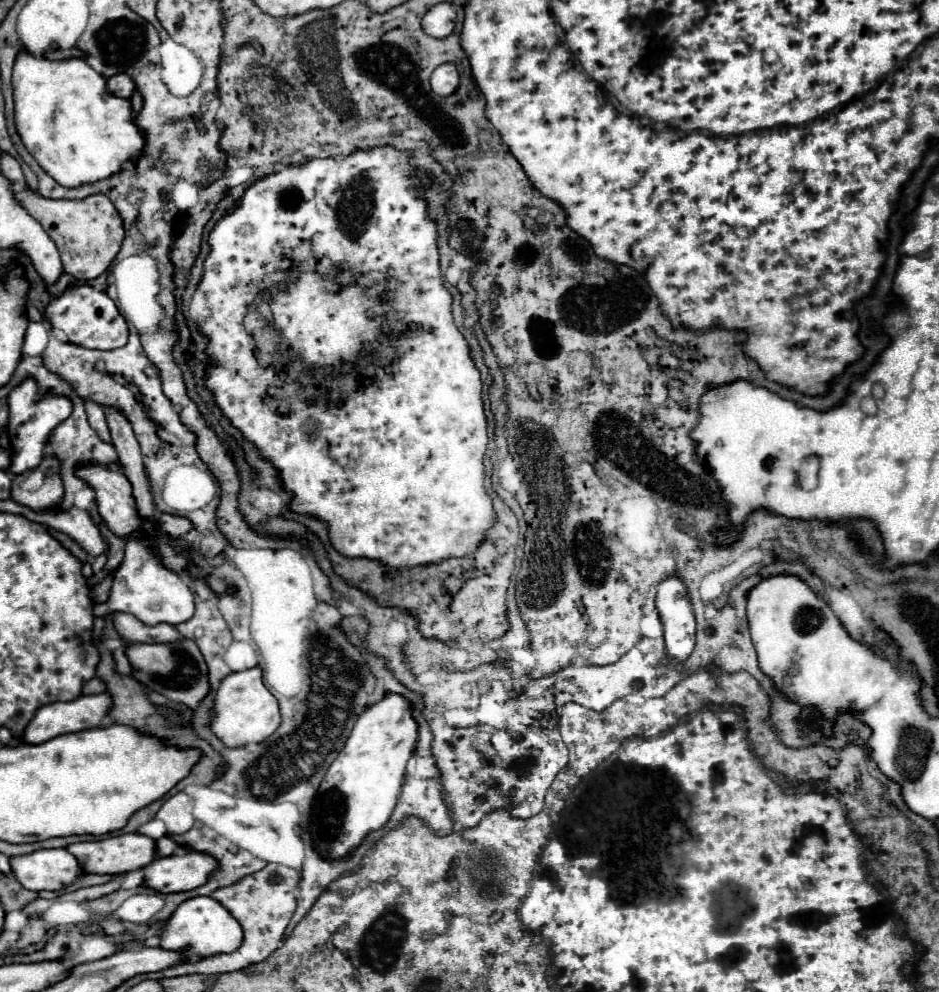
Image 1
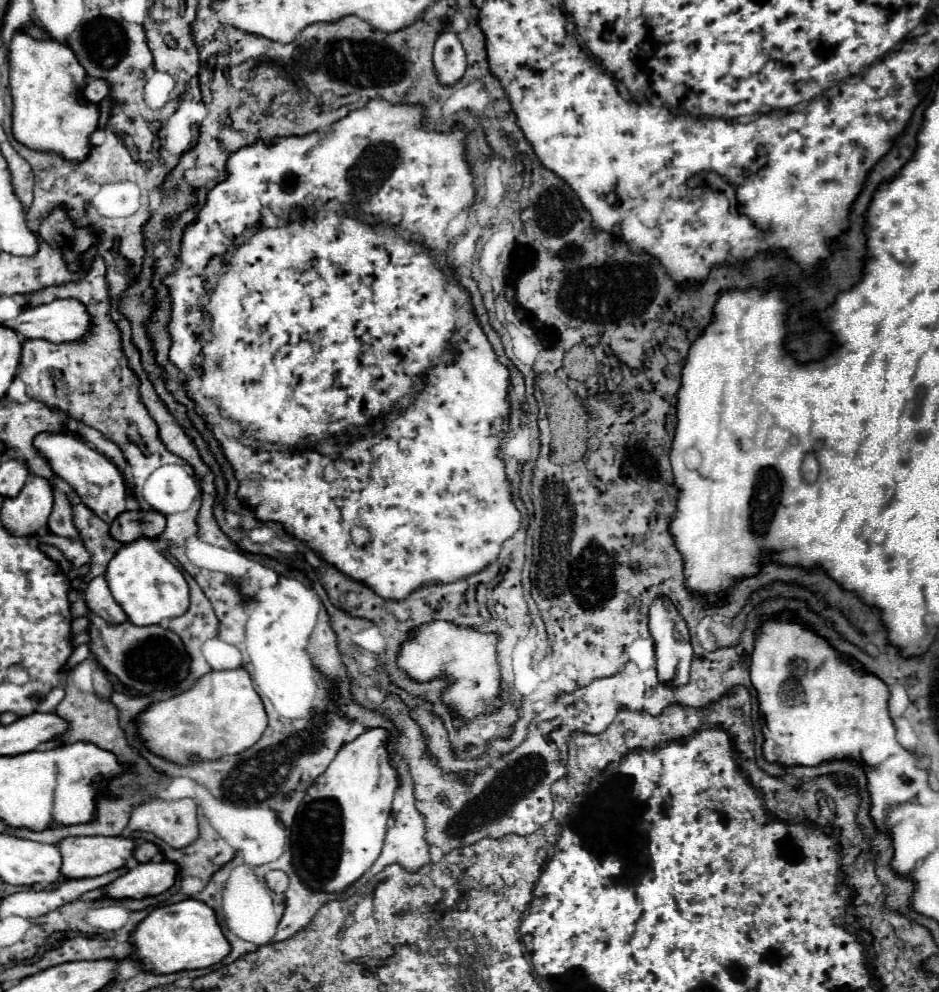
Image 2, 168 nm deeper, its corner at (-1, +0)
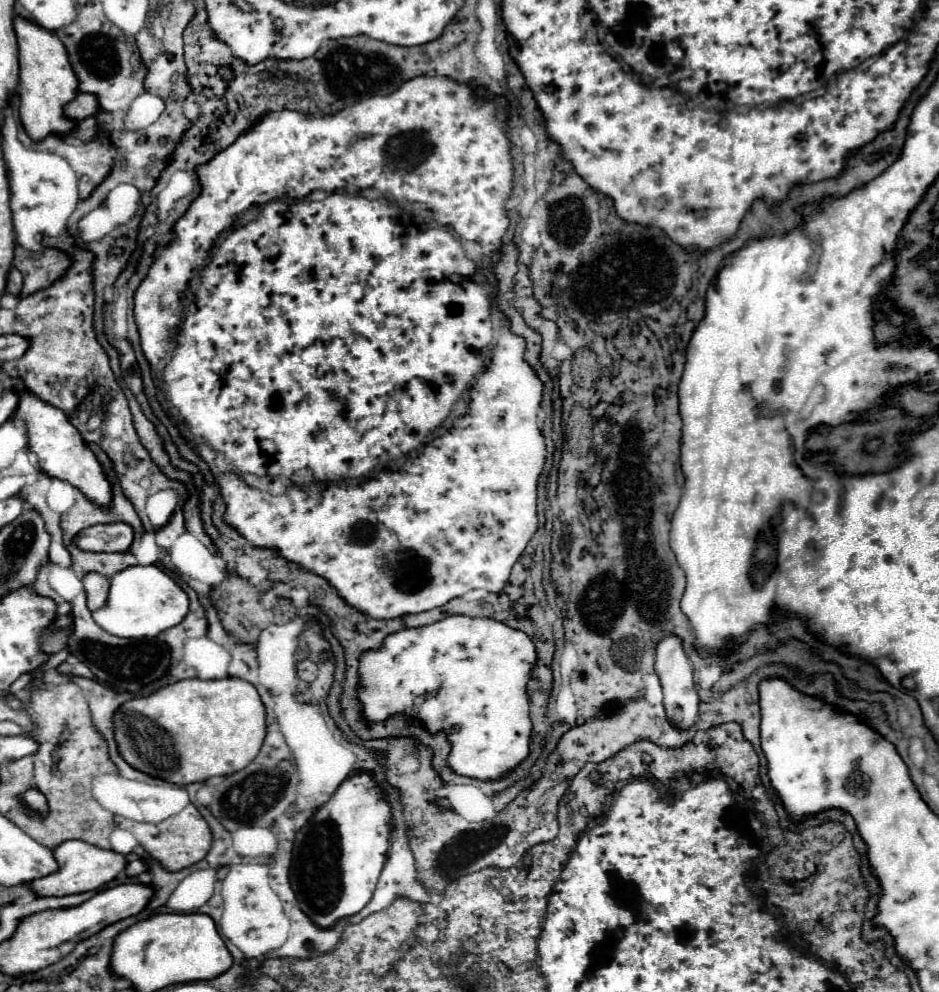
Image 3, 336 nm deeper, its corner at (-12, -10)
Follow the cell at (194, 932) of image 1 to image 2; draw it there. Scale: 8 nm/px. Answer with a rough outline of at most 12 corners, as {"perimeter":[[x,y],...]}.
{"perimeter":[[194,898],[154,908],[128,940],[154,974],[208,968],[230,952]]}

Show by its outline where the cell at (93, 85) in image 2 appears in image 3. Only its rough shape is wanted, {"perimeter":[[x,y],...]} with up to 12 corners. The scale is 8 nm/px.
{"perimeter":[[77,94],[65,106],[75,120],[95,116],[99,102],[93,94]]}

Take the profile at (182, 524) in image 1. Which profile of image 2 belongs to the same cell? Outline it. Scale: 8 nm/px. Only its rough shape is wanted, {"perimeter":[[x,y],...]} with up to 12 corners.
{"perimeter":[[126,510],[110,524],[122,544],[156,538],[166,518],[158,512]]}

